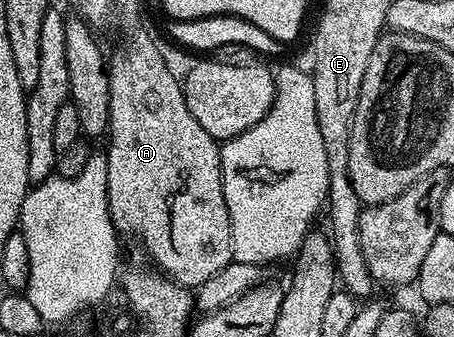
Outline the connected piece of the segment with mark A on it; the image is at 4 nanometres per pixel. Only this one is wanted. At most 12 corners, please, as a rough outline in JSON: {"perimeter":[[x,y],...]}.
{"perimeter":[[147,32],[109,60],[109,214],[188,290],[232,263],[214,140]]}

